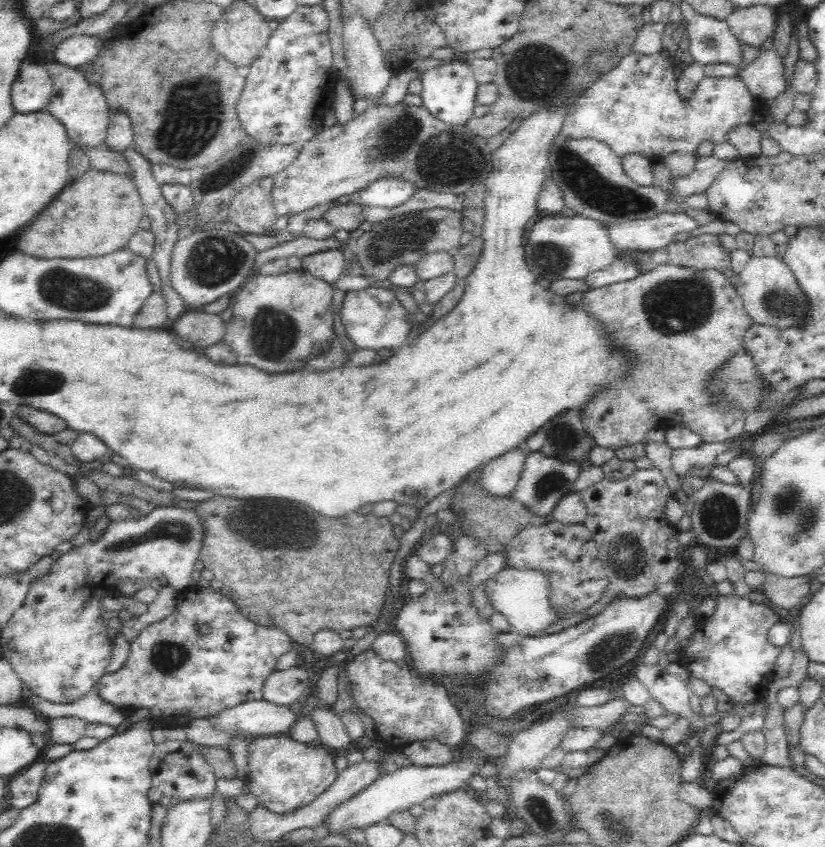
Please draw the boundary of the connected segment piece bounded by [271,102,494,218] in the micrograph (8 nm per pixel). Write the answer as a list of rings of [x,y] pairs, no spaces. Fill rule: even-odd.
[[[400,102],[395,105],[369,106],[356,118],[343,125],[324,127],[312,140],[302,144],[298,156],[284,170],[275,174],[271,195],[279,218],[302,213],[316,204],[337,203],[341,196],[366,188],[382,177],[405,178],[418,189],[464,194],[474,186],[484,186],[492,172],[493,152],[487,140],[476,136],[466,125],[448,126],[422,106],[406,106]]]

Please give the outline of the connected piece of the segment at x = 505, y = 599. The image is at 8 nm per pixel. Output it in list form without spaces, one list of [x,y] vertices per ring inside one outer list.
[[[504,567],[498,574],[489,578],[487,595],[496,611],[501,612],[506,618],[511,630],[526,637],[539,637],[545,630],[556,624],[564,616],[551,607],[549,597],[550,581],[547,574],[532,570],[531,568]]]

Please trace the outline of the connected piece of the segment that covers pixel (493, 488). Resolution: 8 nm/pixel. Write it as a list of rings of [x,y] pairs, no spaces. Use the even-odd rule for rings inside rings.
[[[520,446],[482,466],[481,479],[478,482],[480,488],[494,497],[508,497],[516,490],[527,453],[528,450]]]

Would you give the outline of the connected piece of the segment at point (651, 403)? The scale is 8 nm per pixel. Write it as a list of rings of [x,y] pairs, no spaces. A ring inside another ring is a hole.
[[[668,264],[658,266],[655,270],[644,272],[630,281],[618,282],[602,288],[588,289],[583,292],[583,305],[586,313],[590,317],[594,317],[596,321],[602,323],[604,333],[607,334],[609,340],[614,342],[616,346],[624,346],[624,350],[630,356],[630,364],[632,368],[628,372],[628,378],[616,380],[612,382],[612,386],[606,386],[610,390],[598,392],[592,396],[590,402],[578,406],[580,418],[582,418],[583,427],[586,432],[594,439],[597,446],[609,448],[613,451],[638,443],[646,442],[646,434],[651,430],[670,428],[672,424],[684,424],[686,428],[692,430],[702,437],[704,443],[724,442],[724,440],[732,440],[736,436],[740,436],[744,431],[744,422],[748,415],[747,410],[733,406],[731,402],[727,402],[725,398],[719,398],[717,394],[711,394],[707,386],[711,383],[713,376],[741,349],[741,345],[747,330],[754,324],[752,318],[748,316],[743,305],[743,300],[736,290],[731,286],[728,278],[722,272],[708,268],[706,270],[693,270],[692,268],[680,268],[678,266],[670,266]]]

